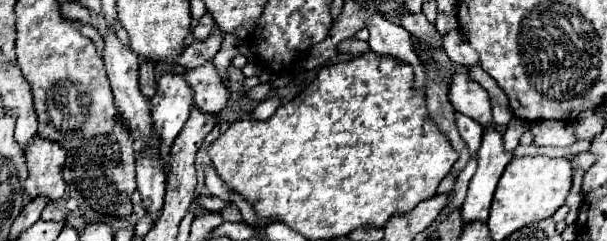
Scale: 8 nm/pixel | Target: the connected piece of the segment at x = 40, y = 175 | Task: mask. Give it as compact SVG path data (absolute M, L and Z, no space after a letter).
M35 136L27 146L27 170L25 194L33 200L45 196L49 202L57 202L65 192L65 182L61 176L65 164L65 148L45 138Z

